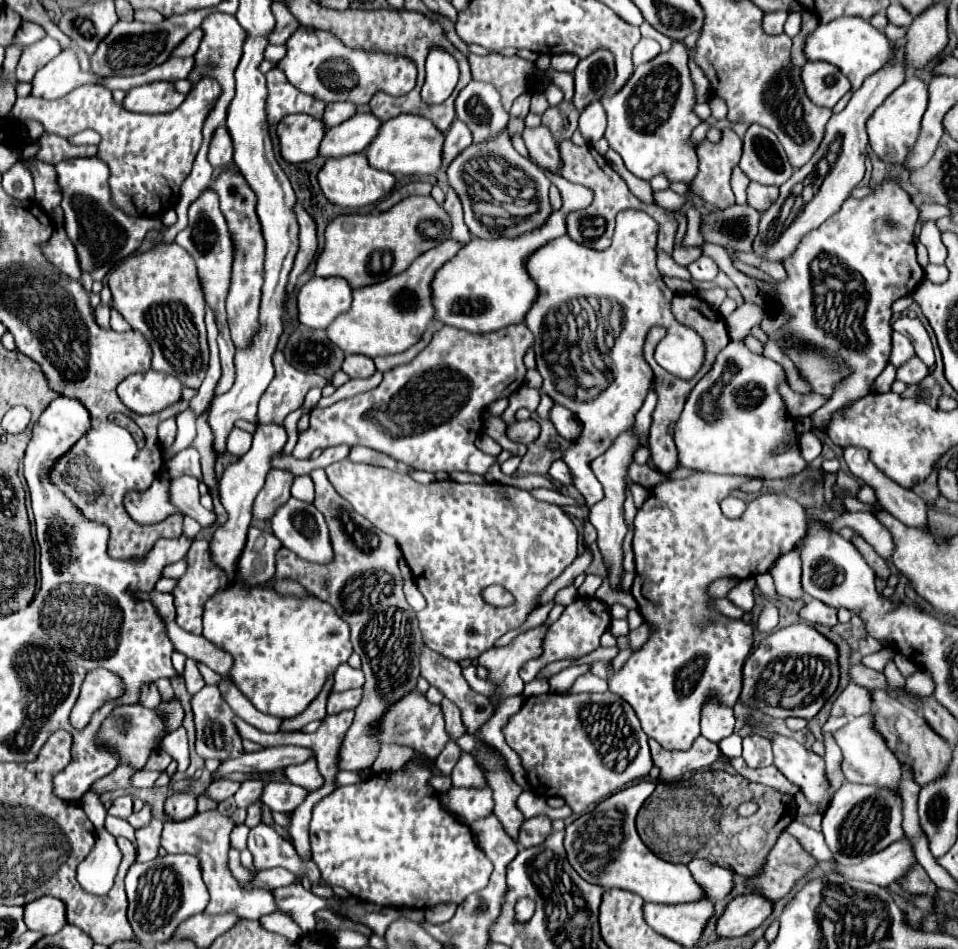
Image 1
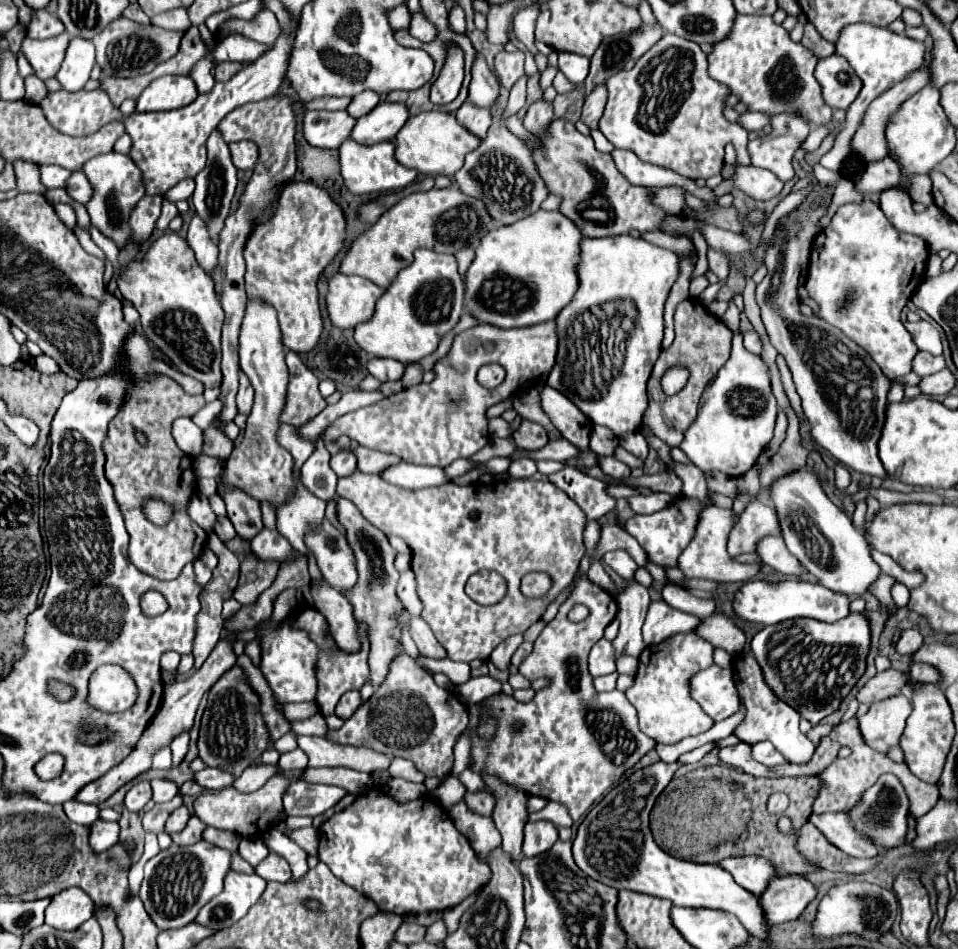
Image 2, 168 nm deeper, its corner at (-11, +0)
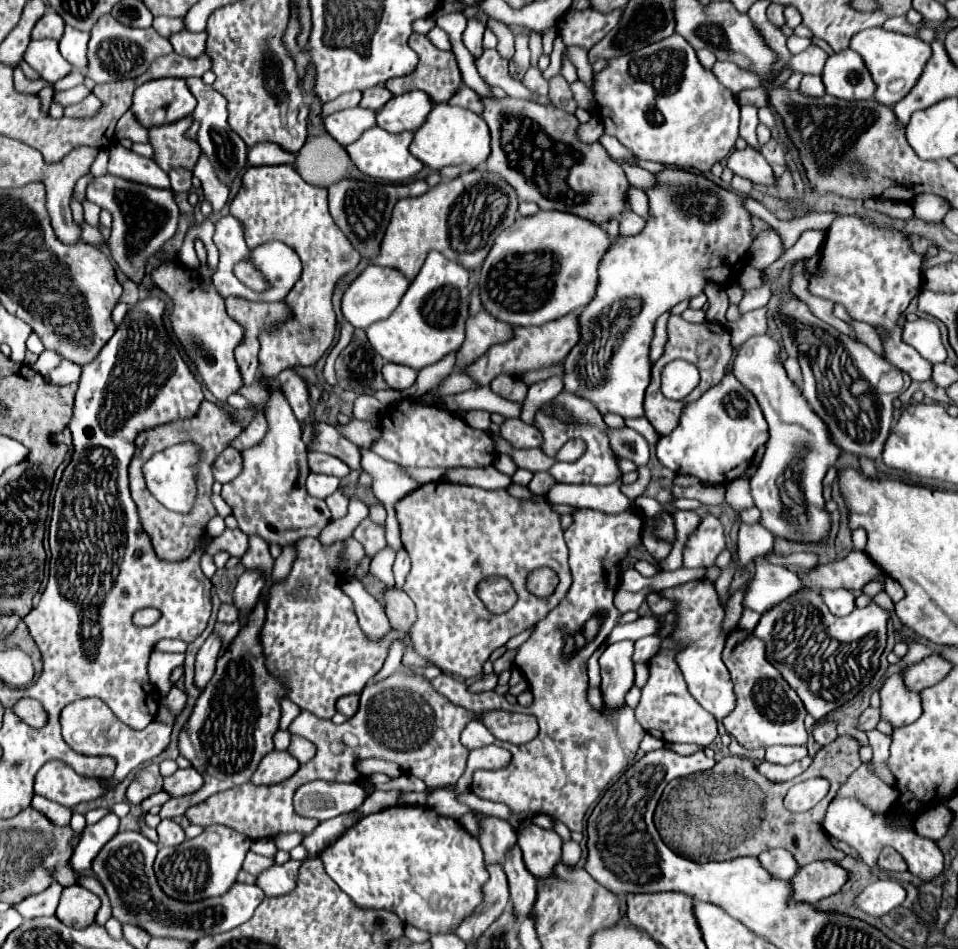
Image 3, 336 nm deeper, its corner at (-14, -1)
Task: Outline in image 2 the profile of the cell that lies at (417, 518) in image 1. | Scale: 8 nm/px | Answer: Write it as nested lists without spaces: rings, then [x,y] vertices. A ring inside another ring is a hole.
[[[360,470],[340,476],[338,490],[342,498],[348,498],[356,504],[366,520],[374,526],[384,530],[386,534],[400,536],[412,550],[412,572],[416,574],[418,582],[418,596],[424,604],[422,618],[432,628],[436,640],[446,648],[448,658],[454,662],[472,662],[474,658],[488,660],[492,650],[504,642],[508,636],[526,632],[540,616],[544,614],[546,606],[564,590],[578,570],[582,556],[586,554],[584,546],[584,528],[588,524],[586,514],[582,508],[560,488],[556,488],[548,480],[496,480],[492,484],[442,484],[434,488],[420,488],[408,490],[402,486],[394,486],[386,482],[380,474],[364,474]],[[478,570],[494,570],[508,580],[508,594],[492,604],[482,606],[474,602],[466,592],[466,580],[476,574]],[[530,572],[546,572],[552,580],[548,594],[540,598],[528,598],[520,590],[520,580]]]

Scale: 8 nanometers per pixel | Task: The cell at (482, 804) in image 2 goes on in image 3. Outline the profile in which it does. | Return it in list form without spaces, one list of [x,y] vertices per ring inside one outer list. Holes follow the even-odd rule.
[[[487,817],[481,819],[481,837],[479,843],[485,851],[485,863],[503,863],[503,851],[517,845],[517,831],[503,819]]]

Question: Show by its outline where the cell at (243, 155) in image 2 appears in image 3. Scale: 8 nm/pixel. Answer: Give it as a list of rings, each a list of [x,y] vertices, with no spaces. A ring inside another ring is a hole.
[[[257,143],[249,149],[249,165],[281,165],[295,163],[295,155],[283,151],[277,143]]]

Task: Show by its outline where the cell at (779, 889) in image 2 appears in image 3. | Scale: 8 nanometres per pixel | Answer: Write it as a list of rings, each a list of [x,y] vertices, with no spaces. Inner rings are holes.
[[[815,861],[803,865],[801,871],[791,879],[795,899],[803,903],[817,903],[837,893],[849,879],[849,871],[835,861]]]

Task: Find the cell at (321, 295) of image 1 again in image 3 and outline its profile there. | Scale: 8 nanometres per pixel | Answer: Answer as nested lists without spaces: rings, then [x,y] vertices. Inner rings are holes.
[[[369,263],[367,269],[349,285],[349,289],[345,291],[343,295],[343,315],[345,319],[353,325],[353,327],[359,327],[359,329],[367,329],[369,325],[373,325],[375,321],[381,321],[381,319],[387,319],[395,307],[399,305],[401,297],[405,295],[409,287],[409,279],[395,271],[393,267],[379,267],[379,265],[373,265]]]

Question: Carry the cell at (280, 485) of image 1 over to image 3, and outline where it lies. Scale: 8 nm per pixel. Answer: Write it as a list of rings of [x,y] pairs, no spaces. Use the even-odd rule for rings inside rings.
[[[245,571],[239,577],[239,581],[233,589],[233,605],[237,607],[239,617],[247,615],[255,607],[263,585],[265,585],[265,579],[263,579],[263,575],[259,575],[259,571]]]

